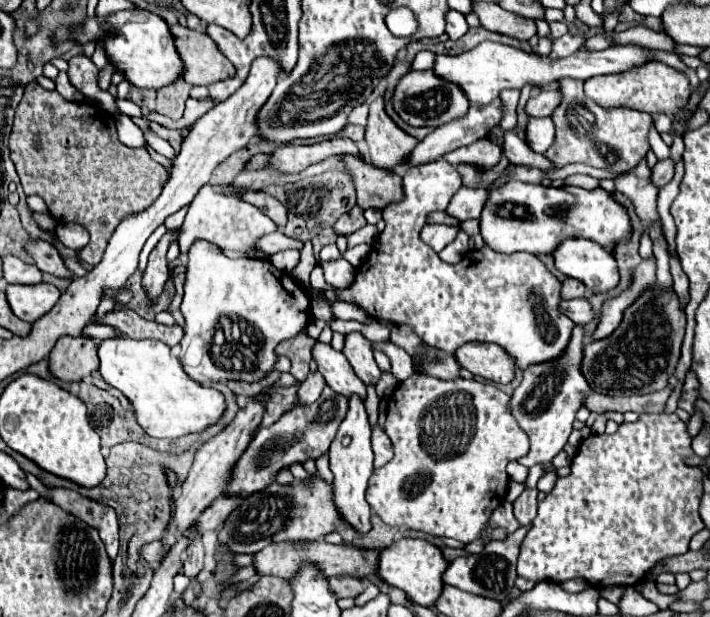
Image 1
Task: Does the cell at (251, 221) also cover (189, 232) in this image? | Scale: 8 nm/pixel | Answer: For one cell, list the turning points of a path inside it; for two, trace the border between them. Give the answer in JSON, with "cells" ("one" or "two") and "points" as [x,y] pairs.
{"cells":"one","points":[[220,224]]}

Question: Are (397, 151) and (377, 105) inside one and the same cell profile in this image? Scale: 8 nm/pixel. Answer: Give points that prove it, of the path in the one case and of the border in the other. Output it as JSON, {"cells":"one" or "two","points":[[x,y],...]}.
{"cells":"one","points":[[375,136]]}

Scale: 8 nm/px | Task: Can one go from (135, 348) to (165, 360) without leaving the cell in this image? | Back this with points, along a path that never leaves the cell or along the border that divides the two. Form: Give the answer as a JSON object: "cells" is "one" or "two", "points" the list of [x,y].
{"cells":"one","points":[[150,353]]}

